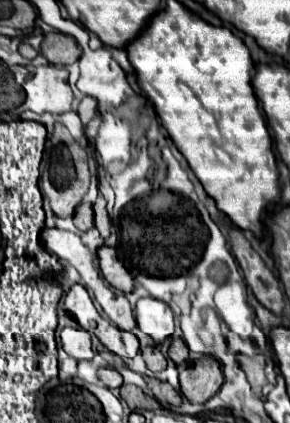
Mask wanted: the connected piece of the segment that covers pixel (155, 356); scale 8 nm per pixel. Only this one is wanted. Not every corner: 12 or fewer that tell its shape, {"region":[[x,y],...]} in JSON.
{"region":[[144,347],[144,357],[150,371],[162,371],[166,357],[156,347]]}

